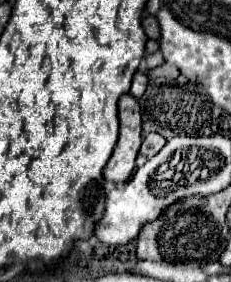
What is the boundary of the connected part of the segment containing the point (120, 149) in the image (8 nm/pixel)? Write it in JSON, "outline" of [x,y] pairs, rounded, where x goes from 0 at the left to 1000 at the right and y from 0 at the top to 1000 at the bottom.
{"outline":[[[550,330],[515,351],[515,500],[446,599],[446,628],[489,649],[541,649],[576,613],[602,521],[610,521],[610,394],[584,344]]]}

